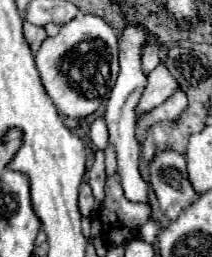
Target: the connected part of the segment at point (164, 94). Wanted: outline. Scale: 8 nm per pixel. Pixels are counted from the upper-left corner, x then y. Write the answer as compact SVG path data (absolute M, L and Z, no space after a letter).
M161 62L153 72L149 72L147 76L147 88L137 104L137 114L147 112L159 104L163 104L177 88L175 78L169 74L169 68L165 66L165 62Z

